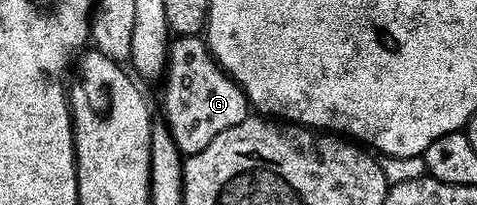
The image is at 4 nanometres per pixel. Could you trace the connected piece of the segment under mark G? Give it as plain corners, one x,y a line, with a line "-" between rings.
201,35
179,36
171,43
165,80
166,85
162,88
164,123
183,157
200,154
216,134
240,126
240,122
251,115
252,105
244,90
218,65

